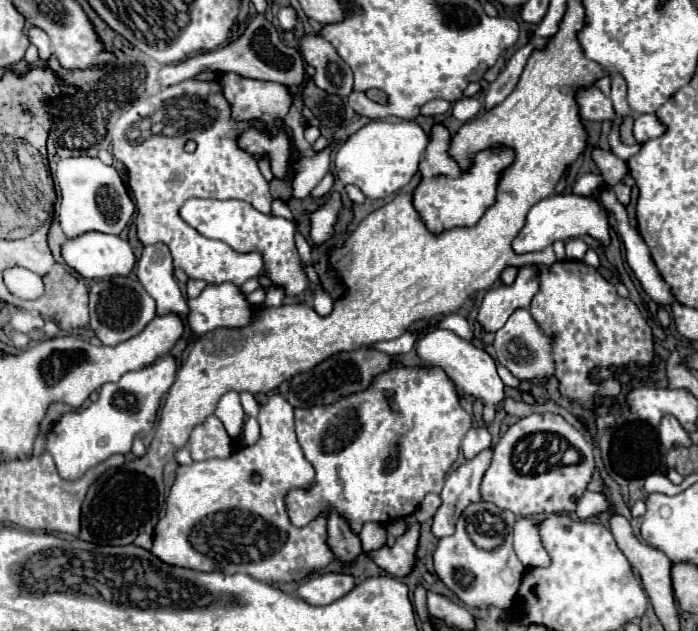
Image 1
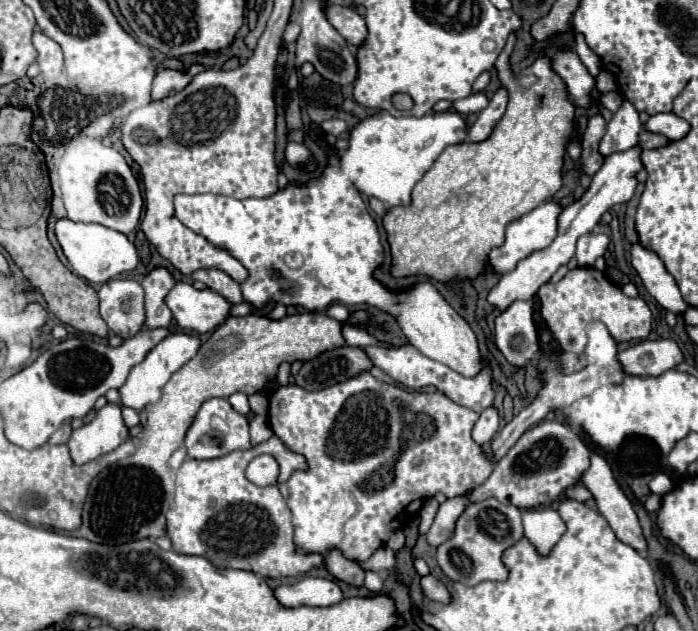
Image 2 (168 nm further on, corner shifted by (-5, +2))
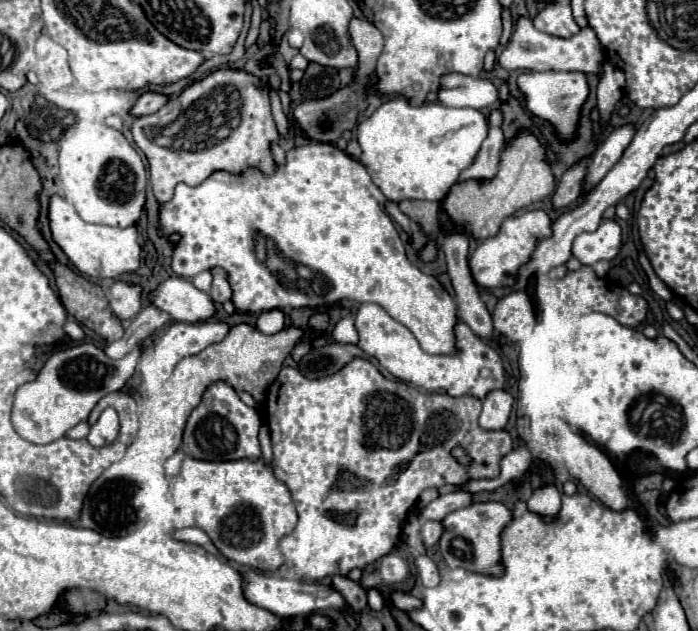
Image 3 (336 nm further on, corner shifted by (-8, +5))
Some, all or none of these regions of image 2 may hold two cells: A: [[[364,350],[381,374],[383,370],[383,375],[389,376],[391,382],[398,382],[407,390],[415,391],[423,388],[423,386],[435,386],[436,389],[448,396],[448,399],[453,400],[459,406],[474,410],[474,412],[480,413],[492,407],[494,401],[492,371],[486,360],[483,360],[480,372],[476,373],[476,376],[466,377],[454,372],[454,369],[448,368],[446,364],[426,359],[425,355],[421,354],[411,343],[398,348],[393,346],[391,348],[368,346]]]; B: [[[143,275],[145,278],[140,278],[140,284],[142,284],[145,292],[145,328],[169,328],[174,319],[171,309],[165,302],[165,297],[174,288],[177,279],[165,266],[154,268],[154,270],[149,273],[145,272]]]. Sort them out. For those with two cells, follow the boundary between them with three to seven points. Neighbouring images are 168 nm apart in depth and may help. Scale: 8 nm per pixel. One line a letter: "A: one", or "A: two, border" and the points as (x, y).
A: one
B: one

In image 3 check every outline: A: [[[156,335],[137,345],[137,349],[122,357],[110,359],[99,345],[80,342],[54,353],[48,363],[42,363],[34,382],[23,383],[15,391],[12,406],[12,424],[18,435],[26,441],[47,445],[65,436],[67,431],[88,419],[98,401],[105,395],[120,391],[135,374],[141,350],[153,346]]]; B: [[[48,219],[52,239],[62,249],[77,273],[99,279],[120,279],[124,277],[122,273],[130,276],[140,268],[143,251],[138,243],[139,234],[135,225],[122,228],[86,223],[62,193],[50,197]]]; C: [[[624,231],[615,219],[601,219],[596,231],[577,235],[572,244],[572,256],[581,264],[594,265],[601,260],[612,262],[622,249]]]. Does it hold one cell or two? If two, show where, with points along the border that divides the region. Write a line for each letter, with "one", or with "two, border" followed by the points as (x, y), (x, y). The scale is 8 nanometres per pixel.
A: one
B: one
C: one

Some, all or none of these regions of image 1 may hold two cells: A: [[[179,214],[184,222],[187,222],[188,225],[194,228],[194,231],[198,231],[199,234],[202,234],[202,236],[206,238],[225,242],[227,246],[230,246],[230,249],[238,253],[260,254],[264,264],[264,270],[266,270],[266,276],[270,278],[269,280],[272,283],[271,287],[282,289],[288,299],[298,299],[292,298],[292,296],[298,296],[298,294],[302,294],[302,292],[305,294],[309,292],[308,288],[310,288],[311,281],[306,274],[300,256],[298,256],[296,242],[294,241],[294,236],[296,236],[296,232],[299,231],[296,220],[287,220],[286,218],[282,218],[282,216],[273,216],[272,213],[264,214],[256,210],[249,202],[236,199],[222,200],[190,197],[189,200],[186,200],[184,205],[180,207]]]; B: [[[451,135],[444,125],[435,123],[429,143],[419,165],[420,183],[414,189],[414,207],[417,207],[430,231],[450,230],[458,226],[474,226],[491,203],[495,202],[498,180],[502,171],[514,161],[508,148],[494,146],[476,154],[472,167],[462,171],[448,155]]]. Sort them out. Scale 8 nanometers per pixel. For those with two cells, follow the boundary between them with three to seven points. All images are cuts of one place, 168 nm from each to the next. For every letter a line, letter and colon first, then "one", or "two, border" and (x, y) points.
A: one
B: one

